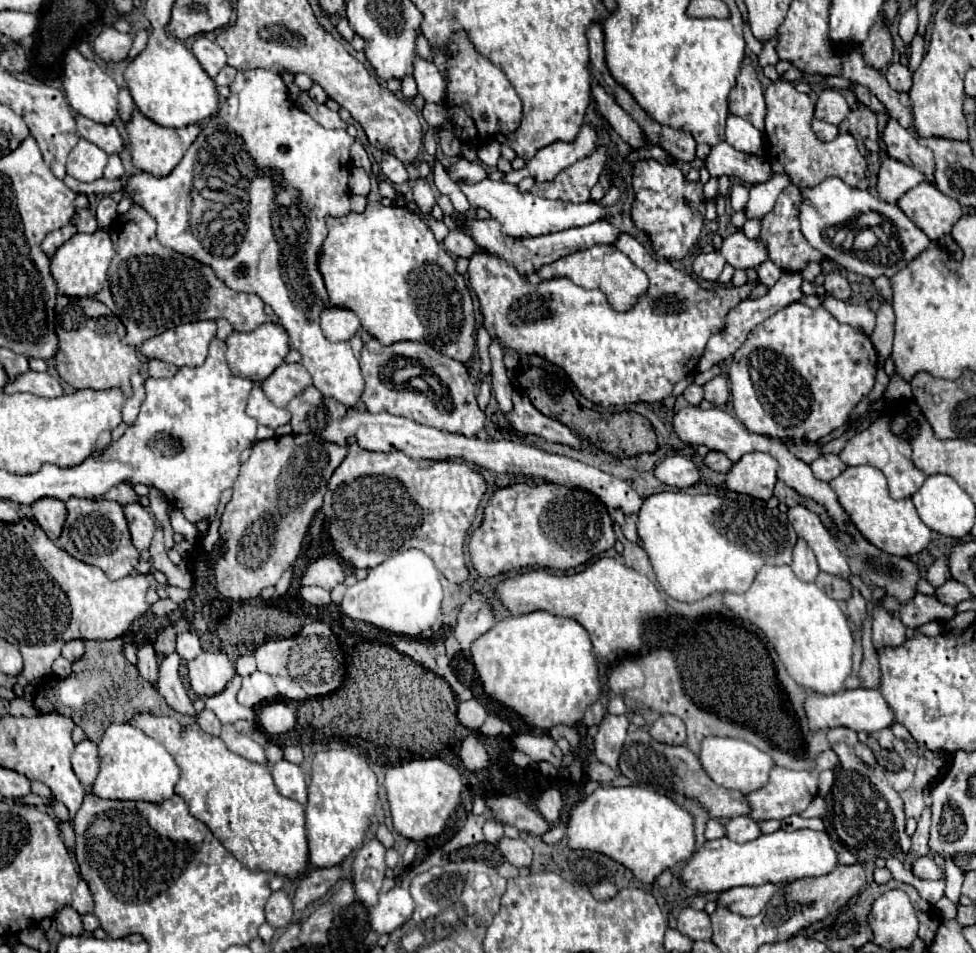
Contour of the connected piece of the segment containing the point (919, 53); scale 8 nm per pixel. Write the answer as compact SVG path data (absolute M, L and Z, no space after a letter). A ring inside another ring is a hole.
M916 33L911 42L911 54L909 57L908 68L911 73L919 67L925 53L924 49L924 38L920 34Z

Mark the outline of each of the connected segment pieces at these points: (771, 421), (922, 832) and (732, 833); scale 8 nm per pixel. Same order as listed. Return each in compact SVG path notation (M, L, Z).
M795 302L751 330L747 342L735 352L729 370L731 402L735 416L749 432L791 440L795 444L815 442L845 424L851 410L873 390L875 372L877 352L863 332L837 322L823 306L809 308Z
M925 808L925 812L921 814L921 818L917 822L917 830L911 838L913 854L933 854L929 850L929 824L931 824L931 812L929 812L929 808Z
M737 816L737 818L731 818L729 824L727 824L727 836L733 840L733 842L749 842L753 838L757 838L761 832L757 828L757 824L749 818L749 816Z

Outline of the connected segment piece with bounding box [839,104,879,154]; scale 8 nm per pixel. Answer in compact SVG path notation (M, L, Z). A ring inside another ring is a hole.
M859 104L859 108L855 112L851 112L845 118L845 122L839 124L839 132L849 132L851 136L855 136L861 152L867 154L867 148L865 148L863 140L865 138L877 140L877 136L879 136L879 132L877 132L877 118L875 118L875 114L869 108Z

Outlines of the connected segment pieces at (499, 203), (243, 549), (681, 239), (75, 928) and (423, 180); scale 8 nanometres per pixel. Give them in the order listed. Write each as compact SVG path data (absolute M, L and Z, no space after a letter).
M485 178L477 184L459 182L459 188L463 190L463 194L467 196L467 200L473 208L489 210L491 218L501 224L501 232L509 234L513 238L533 238L533 236L543 236L543 234L551 234L551 232L561 232L561 230L575 228L575 226L587 226L597 220L605 220L607 212L609 212L609 206L603 206L593 200L583 202L583 204L547 200L547 198L535 196L531 192L521 192L513 184L493 182L489 178Z
M289 434L261 440L233 484L233 498L221 518L225 552L215 562L217 592L231 600L251 600L263 588L275 586L281 574L293 566L313 514L323 504L325 486L335 468L347 456L347 448L317 438L315 434Z
M653 158L639 160L633 168L633 188L635 204L631 216L637 228L649 234L659 256L667 260L681 260L697 242L703 226L703 216L687 204L687 180L683 178L681 170L673 164L661 164Z
M63 906L55 912L55 924L63 936L79 936L83 932L81 916L71 906Z
M421 162L419 164L419 180L413 186L413 200L421 208L421 212L425 212L425 214L429 214L431 208L433 208L433 204L435 204L435 194L431 190L429 182L427 182L427 176L429 174L431 174L429 164L427 162Z

